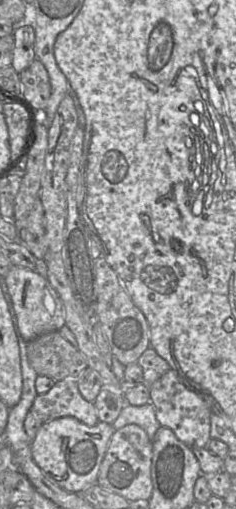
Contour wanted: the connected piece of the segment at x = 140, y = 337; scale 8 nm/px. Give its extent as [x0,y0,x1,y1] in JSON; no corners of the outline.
[39,92,150,368]

